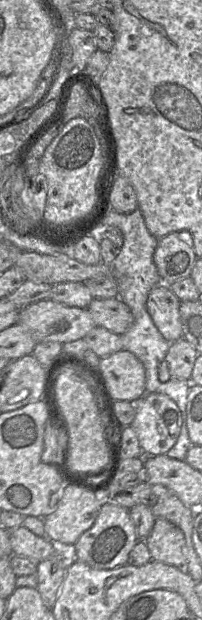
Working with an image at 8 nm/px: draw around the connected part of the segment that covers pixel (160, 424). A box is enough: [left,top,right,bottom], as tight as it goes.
[131,393,181,456]

